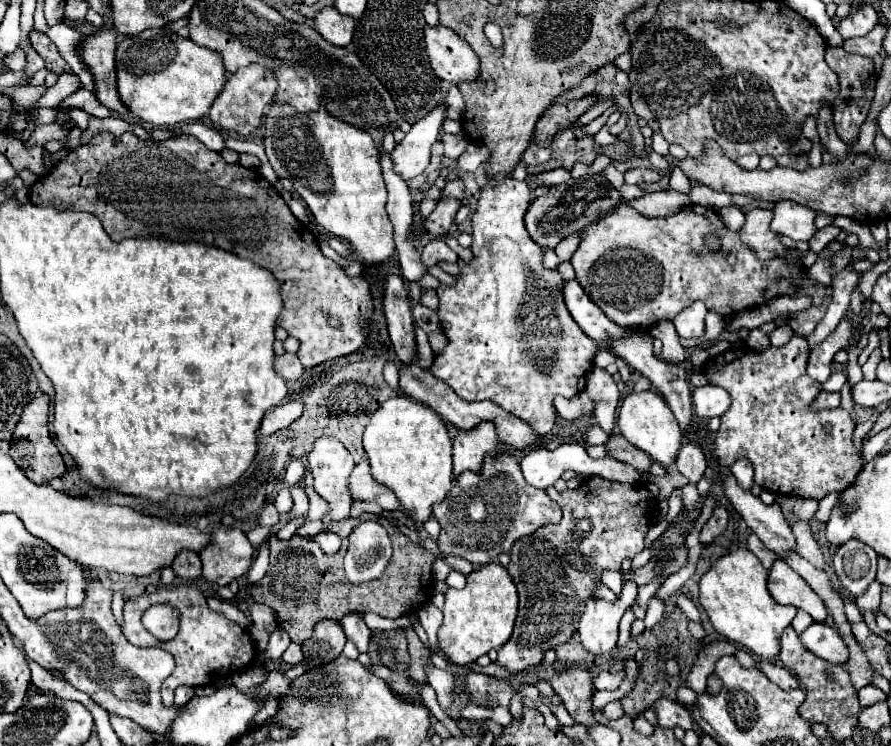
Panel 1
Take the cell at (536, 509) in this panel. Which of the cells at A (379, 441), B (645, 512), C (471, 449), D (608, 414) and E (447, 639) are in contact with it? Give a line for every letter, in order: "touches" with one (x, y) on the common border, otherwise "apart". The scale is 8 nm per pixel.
A: touches (443, 498)
B: touches (545, 524)
C: touches (480, 465)
D: apart
E: touches (486, 564)

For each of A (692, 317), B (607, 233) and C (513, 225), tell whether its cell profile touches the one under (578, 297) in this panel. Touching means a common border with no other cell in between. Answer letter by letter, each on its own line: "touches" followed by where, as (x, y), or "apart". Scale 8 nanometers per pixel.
A: apart
B: touches (598, 306)
C: touches (573, 318)

